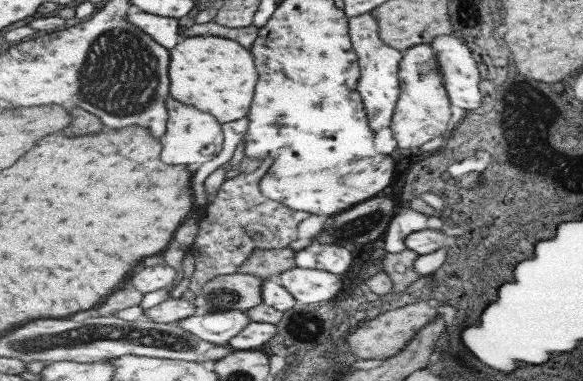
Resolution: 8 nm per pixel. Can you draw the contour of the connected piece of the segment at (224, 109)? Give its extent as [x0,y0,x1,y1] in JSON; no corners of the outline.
[171,36,260,123]

